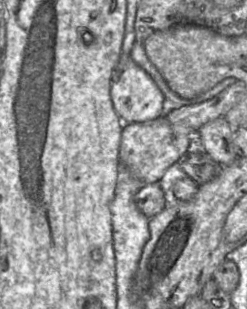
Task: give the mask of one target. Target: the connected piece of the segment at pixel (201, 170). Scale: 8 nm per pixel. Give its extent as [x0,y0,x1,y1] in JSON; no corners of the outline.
[176,152,223,186]

